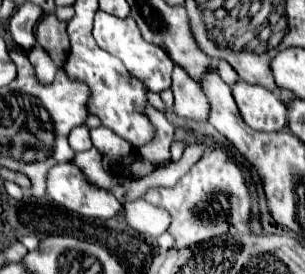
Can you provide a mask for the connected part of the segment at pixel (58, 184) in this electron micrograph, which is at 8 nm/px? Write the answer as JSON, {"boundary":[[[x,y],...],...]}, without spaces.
{"boundary":[[[73,164],[53,166],[47,174],[47,196],[63,208],[87,218],[113,218],[121,210],[121,202],[87,182],[83,172]]]}

